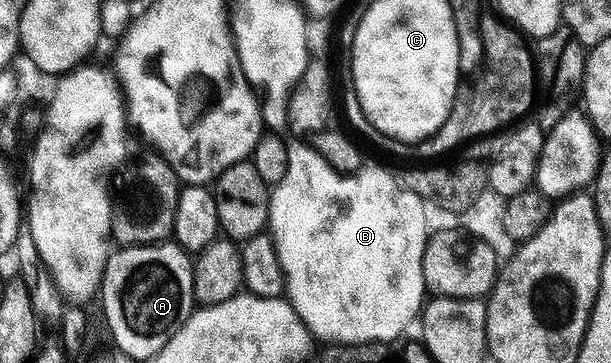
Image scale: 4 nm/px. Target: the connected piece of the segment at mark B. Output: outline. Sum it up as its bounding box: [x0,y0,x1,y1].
[267,140,429,345]

